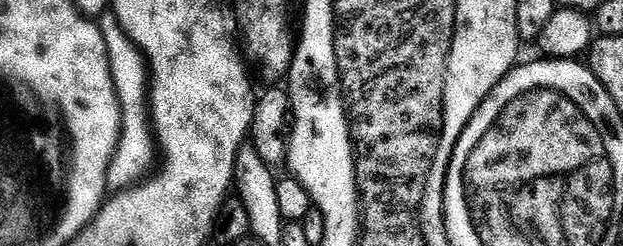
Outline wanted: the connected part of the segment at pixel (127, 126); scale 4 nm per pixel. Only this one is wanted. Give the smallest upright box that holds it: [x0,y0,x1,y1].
[106,48,152,190]

